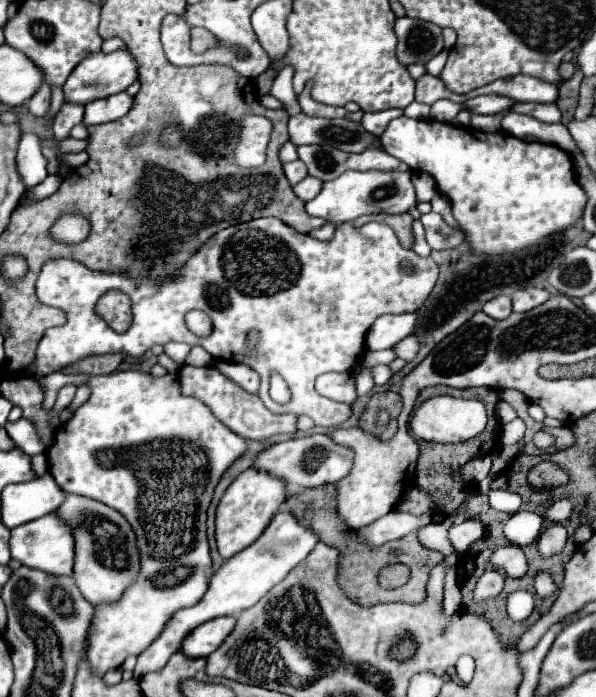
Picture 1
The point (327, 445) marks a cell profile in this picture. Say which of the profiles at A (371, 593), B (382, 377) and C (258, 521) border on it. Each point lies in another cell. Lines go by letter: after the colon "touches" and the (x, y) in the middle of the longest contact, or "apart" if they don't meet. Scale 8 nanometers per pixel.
A: touches (317, 487)
B: apart
C: touches (269, 472)

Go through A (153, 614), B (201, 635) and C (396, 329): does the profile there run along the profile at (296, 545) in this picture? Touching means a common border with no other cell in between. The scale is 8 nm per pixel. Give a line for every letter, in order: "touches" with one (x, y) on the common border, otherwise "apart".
A: touches (175, 613)
B: touches (202, 624)
C: apart

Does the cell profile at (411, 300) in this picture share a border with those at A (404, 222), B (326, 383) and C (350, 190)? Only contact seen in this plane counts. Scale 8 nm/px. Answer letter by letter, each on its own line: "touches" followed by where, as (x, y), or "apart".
A: touches (392, 229)
B: touches (329, 397)
C: touches (344, 222)

